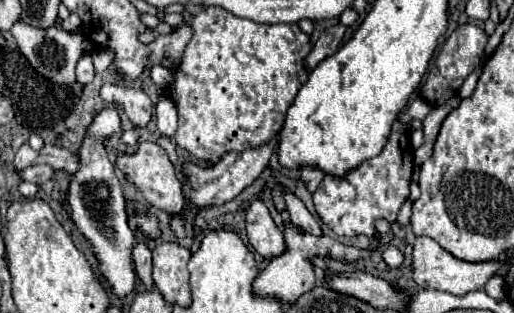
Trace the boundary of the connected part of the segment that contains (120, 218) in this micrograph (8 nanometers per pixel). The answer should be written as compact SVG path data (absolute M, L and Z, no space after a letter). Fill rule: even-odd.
M103 109L93 125L89 127L89 133L85 135L83 145L79 147L77 155L81 161L81 169L71 175L69 183L69 207L71 207L71 219L75 227L83 233L83 237L91 243L95 257L99 259L99 267L107 283L111 285L113 293L119 297L125 297L133 285L135 285L135 273L131 269L131 249L135 243L135 233L127 225L127 213L123 209L125 197L119 185L119 179L115 175L115 169L111 161L107 159L107 151L103 147L103 139L119 131L119 113L111 109Z

